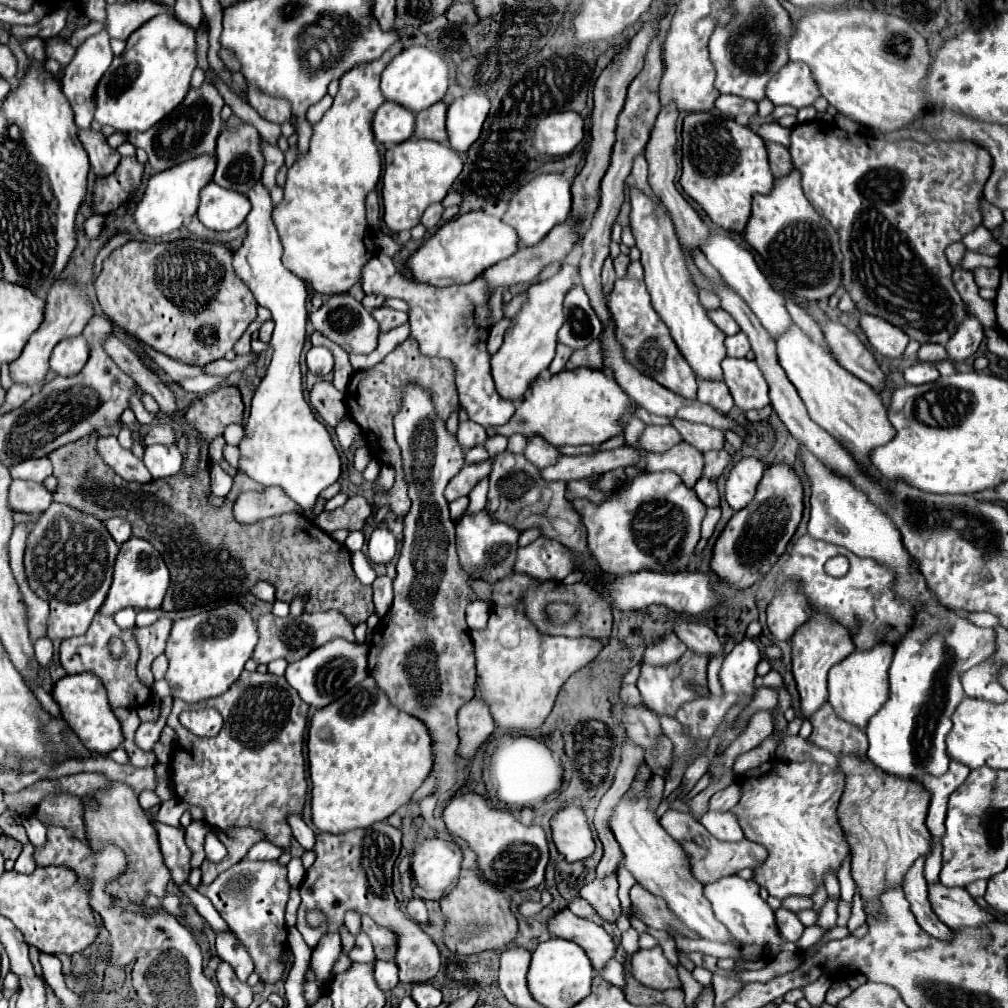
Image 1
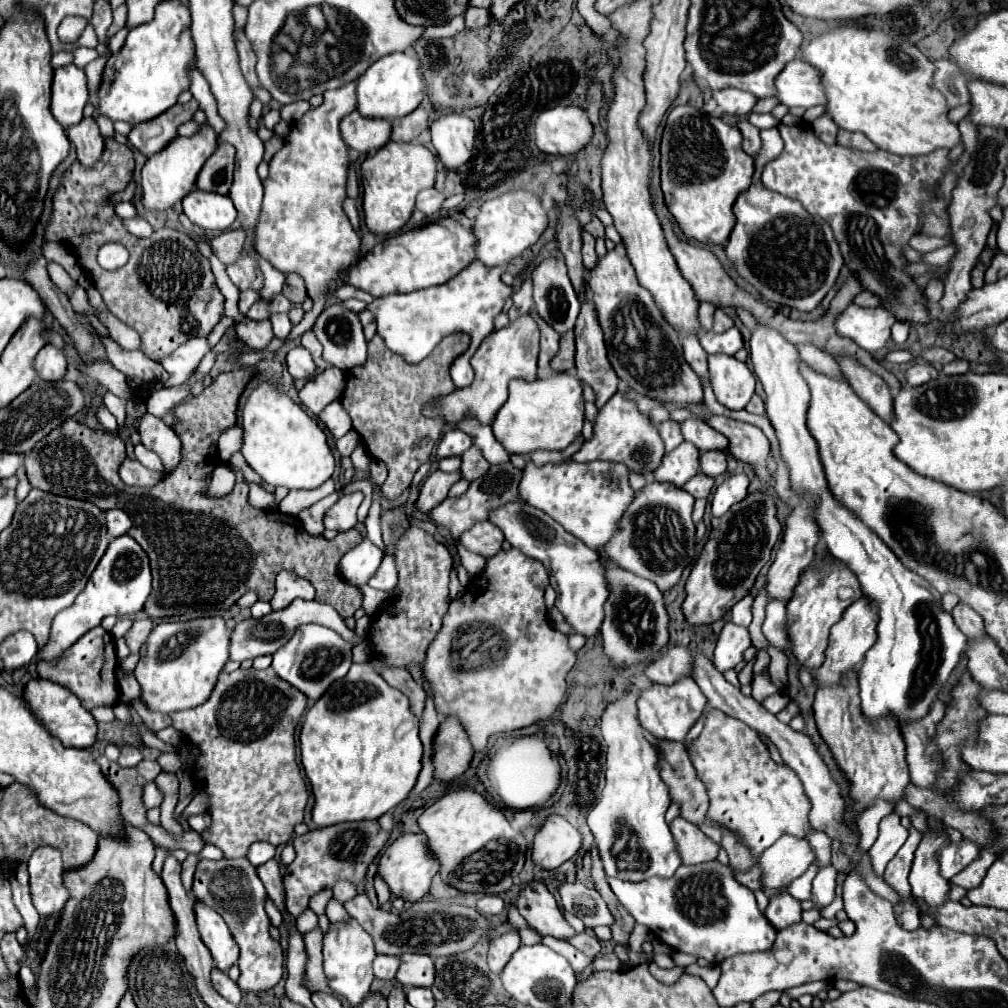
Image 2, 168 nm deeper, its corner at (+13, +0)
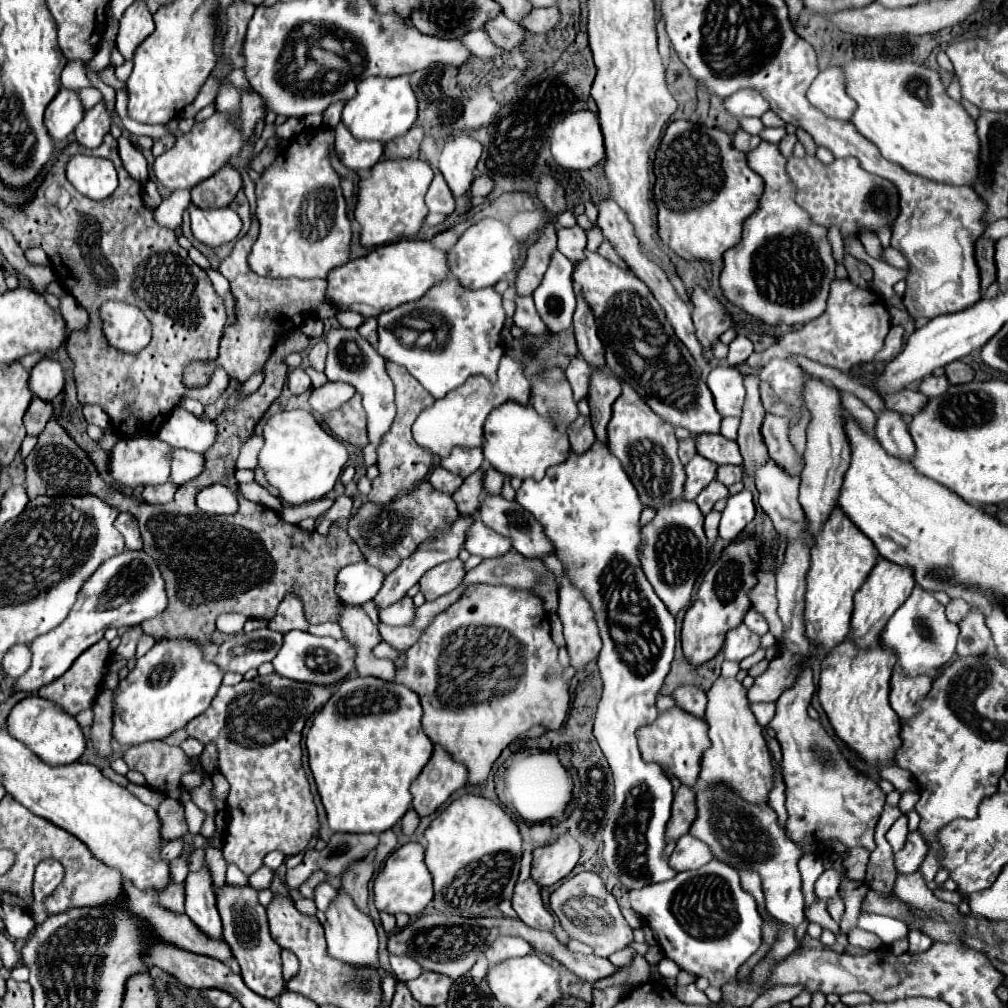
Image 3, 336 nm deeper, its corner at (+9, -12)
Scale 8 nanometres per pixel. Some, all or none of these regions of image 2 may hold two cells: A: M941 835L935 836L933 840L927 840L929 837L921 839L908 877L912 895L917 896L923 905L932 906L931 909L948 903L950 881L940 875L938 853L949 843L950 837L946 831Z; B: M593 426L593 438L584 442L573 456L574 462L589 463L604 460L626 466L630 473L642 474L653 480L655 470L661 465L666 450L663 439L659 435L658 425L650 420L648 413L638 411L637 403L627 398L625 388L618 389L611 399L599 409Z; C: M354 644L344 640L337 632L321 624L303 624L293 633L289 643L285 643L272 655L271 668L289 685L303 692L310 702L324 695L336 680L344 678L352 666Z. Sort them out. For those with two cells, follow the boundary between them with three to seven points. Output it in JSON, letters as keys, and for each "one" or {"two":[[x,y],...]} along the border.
{"A":"one","B":"one","C":"one"}

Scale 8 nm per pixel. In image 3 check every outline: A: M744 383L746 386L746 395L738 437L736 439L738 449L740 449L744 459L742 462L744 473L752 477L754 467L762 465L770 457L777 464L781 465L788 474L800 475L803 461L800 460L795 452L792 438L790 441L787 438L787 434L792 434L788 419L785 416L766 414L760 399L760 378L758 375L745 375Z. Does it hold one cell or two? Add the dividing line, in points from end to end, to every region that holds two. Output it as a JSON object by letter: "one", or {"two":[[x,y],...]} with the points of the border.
{"A":{"two":[[766,414],[760,425],[760,433],[766,445],[768,456]]}}

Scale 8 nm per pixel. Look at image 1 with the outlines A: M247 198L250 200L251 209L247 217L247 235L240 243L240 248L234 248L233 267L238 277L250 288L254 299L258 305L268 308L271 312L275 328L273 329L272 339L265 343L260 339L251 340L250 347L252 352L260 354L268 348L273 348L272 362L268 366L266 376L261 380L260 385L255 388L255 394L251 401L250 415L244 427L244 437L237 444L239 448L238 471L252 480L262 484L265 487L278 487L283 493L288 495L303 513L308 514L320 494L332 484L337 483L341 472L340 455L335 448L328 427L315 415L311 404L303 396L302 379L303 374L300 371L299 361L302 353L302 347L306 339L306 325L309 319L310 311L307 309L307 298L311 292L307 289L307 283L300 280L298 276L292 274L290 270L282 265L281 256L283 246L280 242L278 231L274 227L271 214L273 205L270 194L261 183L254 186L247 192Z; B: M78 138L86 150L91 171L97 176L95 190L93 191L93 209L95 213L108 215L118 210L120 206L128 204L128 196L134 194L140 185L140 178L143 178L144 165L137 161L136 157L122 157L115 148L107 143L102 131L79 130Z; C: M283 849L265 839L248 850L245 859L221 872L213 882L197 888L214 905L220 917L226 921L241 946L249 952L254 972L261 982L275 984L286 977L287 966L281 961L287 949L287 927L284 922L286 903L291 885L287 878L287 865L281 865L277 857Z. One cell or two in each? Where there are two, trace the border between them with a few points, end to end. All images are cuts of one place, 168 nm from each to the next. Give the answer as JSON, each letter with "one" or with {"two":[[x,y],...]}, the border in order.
{"A":"one","B":{"two":[[122,157],[108,175],[97,177]]},"C":{"two":[[245,859],[261,860],[276,860]]}}

